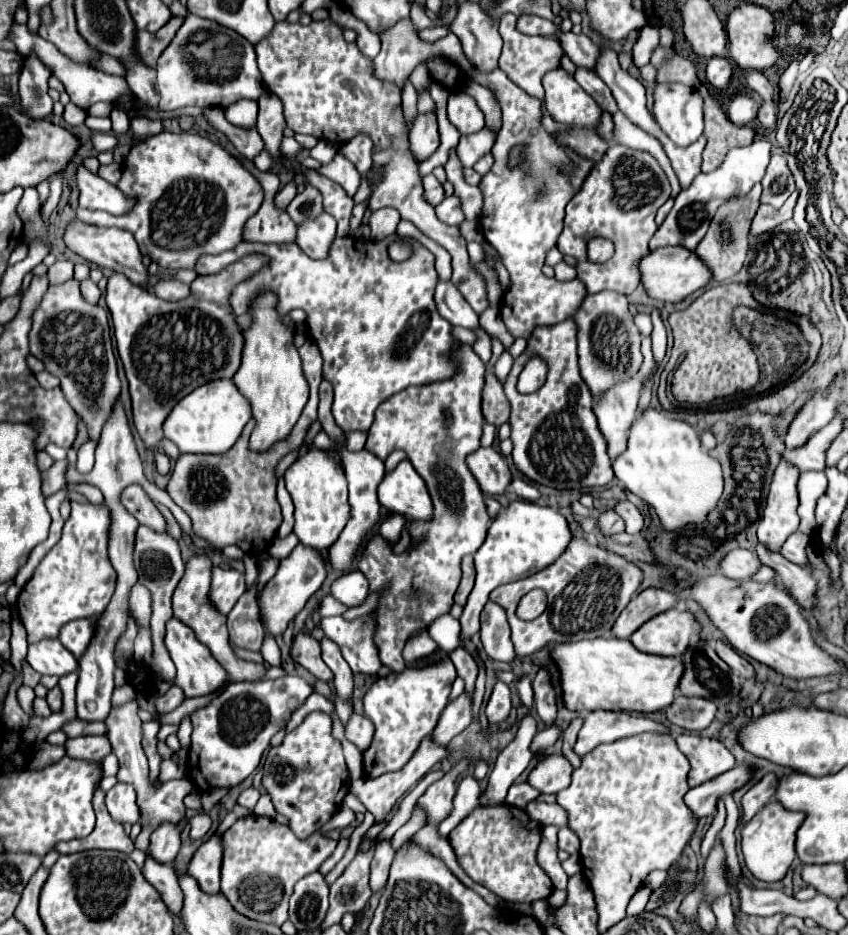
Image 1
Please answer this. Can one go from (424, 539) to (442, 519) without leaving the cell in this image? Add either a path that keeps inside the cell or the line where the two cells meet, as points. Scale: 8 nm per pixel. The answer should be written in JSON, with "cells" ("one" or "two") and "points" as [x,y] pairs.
{"cells":"one","points":[[436,529]]}

